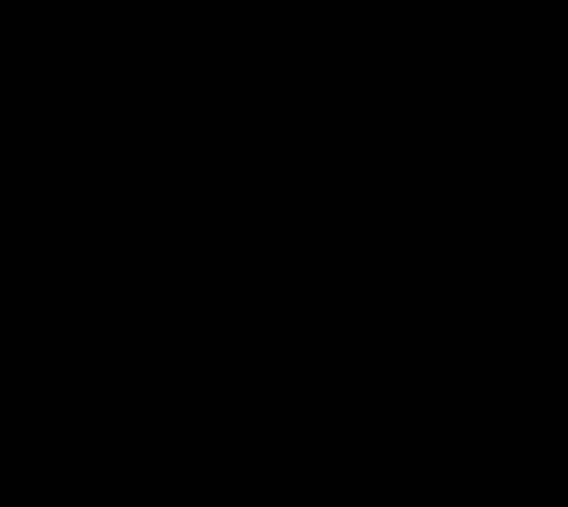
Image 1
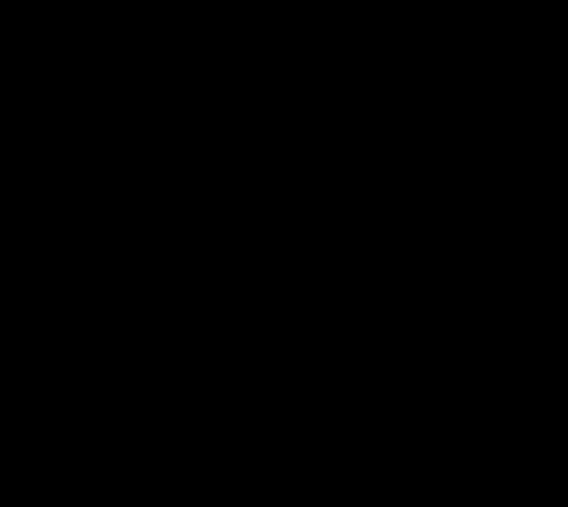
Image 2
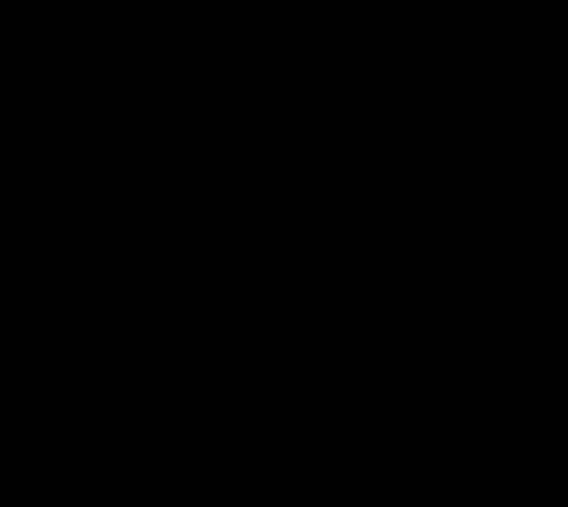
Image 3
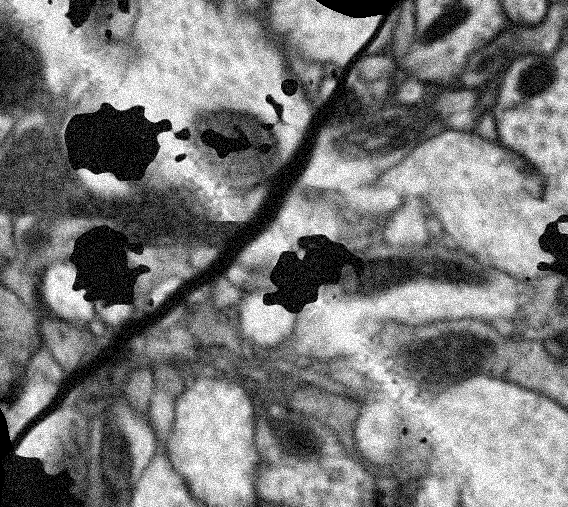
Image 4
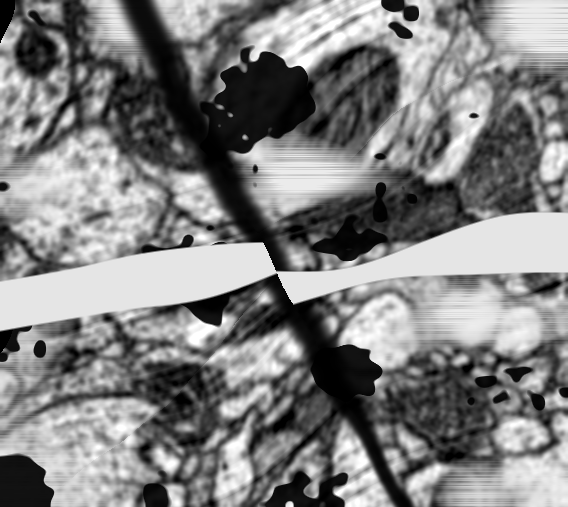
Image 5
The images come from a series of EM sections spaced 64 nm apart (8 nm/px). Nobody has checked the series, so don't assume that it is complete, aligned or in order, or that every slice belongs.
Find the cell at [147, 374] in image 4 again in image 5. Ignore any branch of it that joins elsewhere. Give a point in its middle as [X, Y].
[414, 446]

